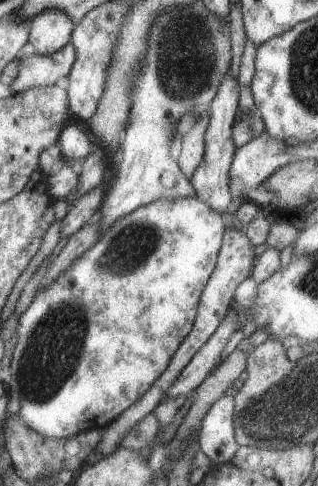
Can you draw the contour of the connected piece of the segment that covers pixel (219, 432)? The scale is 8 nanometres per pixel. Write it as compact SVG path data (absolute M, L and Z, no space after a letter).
M228 392L210 406L199 427L197 447L206 454L213 467L230 462L241 446L235 433L234 410L234 393Z

